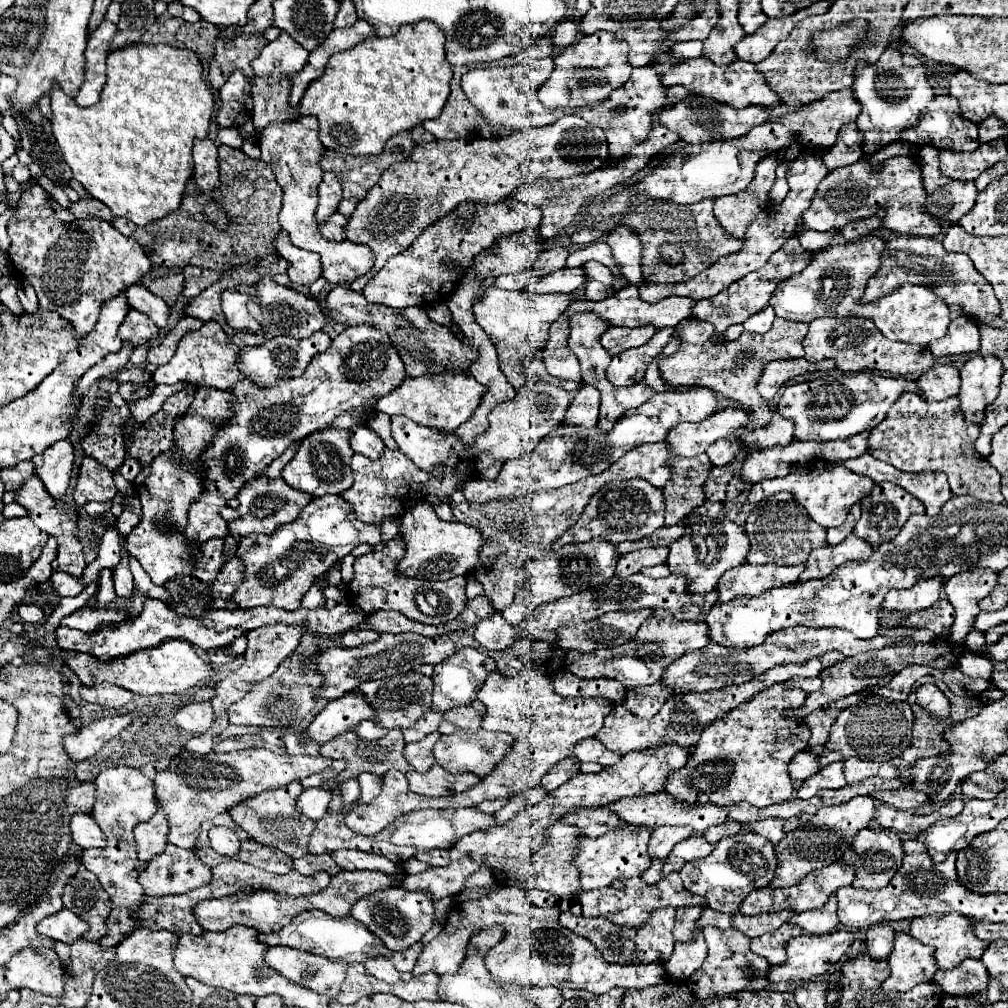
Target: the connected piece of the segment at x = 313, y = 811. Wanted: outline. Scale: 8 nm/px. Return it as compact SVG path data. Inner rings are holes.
M304 789L296 801L296 807L300 813L304 813L306 817L318 821L324 817L328 803L332 799L332 791L324 791L324 789Z

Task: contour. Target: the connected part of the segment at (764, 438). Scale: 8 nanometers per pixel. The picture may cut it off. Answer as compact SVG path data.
M774 411L772 421L766 427L746 429L740 439L746 447L786 447L794 441L794 421L780 417L780 413Z

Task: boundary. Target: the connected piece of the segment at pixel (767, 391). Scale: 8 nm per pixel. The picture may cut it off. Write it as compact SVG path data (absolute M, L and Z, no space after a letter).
M800 357L800 359L770 361L770 363L764 367L764 371L762 371L760 379L758 379L756 389L758 389L758 393L760 393L766 401L770 401L770 399L776 395L778 387L784 385L790 377L802 375L802 373L806 373L806 371L818 371L818 369L834 369L834 365L832 365L832 361L808 363L804 357Z

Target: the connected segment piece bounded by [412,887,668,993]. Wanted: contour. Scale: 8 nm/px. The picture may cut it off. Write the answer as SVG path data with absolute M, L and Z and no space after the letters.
M500 887L488 897L468 903L456 903L448 915L448 921L440 935L436 935L420 953L412 975L418 977L422 973L456 973L466 959L470 937L486 929L488 925L502 925L504 937L498 945L494 945L484 963L496 983L518 983L518 985L538 985L538 987L576 987L588 989L592 993L608 993L614 987L622 989L646 989L654 985L662 985L668 977L662 965L616 965L606 963L600 951L584 937L578 937L570 929L564 929L558 923L558 909L542 909L528 901L526 893L516 887Z

